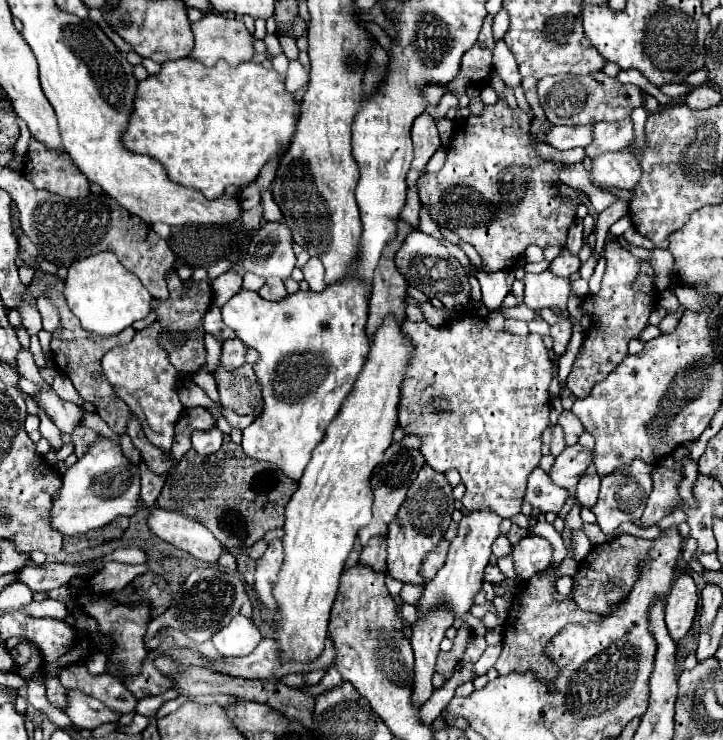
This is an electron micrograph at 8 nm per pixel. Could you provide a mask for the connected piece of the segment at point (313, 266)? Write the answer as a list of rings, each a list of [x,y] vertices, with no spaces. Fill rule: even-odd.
[[[313,256],[301,270],[313,292],[321,292],[325,288],[325,268],[317,256]]]

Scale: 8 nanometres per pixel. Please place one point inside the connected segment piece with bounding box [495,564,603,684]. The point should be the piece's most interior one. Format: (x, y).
(539, 615)

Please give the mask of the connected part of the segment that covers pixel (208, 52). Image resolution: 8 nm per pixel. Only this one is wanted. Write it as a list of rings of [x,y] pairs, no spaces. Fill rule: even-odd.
[[[207,14],[199,22],[193,22],[191,30],[195,44],[189,58],[205,66],[213,66],[221,58],[233,66],[253,56],[253,36],[241,20]]]

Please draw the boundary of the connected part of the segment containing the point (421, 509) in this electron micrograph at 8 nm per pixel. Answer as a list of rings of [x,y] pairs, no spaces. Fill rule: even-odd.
[[[423,466],[419,476],[411,482],[409,492],[405,502],[401,504],[395,522],[389,524],[387,528],[387,574],[403,584],[413,584],[413,586],[425,586],[427,580],[421,576],[421,564],[423,556],[435,548],[437,540],[441,534],[445,534],[451,516],[453,516],[453,494],[451,486],[445,480],[445,474],[435,472],[431,466]]]

